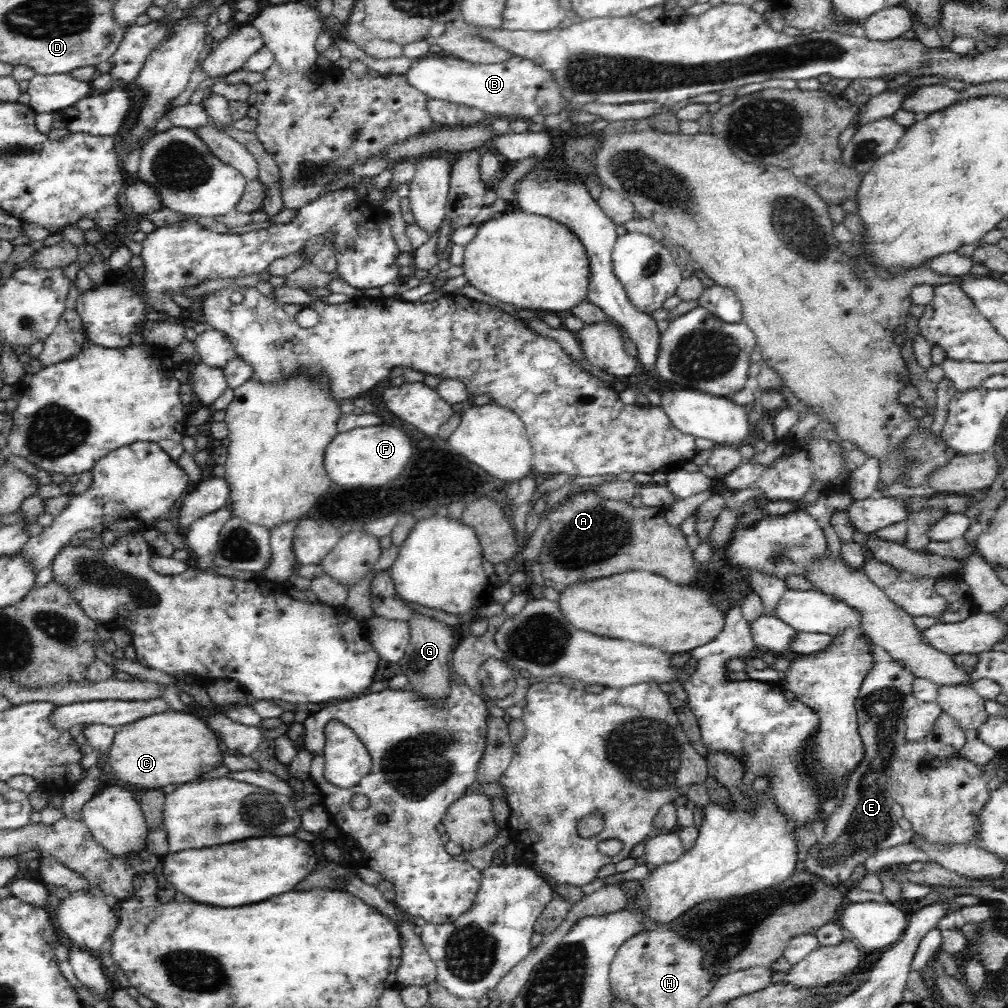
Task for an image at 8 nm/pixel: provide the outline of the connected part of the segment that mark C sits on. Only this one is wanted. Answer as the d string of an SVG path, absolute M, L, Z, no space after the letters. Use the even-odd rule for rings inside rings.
M166 711L116 728L109 751L98 753L97 766L103 785L127 782L137 792L162 789L167 784L181 785L200 778L222 762L216 734L190 713Z

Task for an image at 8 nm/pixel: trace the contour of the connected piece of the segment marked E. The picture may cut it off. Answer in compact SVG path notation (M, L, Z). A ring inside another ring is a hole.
M872 645L872 657L874 666L864 677L854 701L864 758L844 777L844 798L834 814L824 822L824 834L818 836L803 860L804 870L819 875L828 885L848 883L856 866L863 864L866 858L880 849L906 844L913 835L911 830L906 832L898 825L898 817L892 813L895 801L892 799L889 766L896 750L907 741L907 710L917 703L912 694L915 677L898 665L880 645Z

